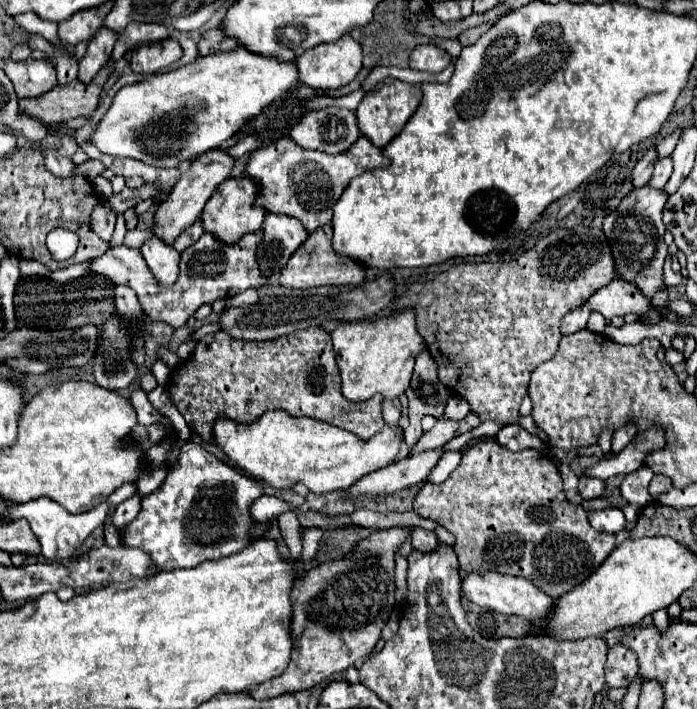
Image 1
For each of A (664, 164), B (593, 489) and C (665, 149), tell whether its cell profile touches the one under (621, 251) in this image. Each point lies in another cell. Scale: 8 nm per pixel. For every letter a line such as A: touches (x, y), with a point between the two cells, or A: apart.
A: touches (655, 187)
B: apart
C: apart

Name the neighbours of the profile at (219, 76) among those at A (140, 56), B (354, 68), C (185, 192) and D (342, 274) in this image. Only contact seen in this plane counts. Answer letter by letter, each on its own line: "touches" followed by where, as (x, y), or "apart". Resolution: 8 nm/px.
A: touches (158, 72)
B: touches (298, 70)
C: touches (200, 154)
D: apart

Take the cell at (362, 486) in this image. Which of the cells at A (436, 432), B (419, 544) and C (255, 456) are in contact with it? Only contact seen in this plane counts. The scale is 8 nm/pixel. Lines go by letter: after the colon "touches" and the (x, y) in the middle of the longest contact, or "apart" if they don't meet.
A: touches (425, 451)
B: apart
C: touches (366, 473)

